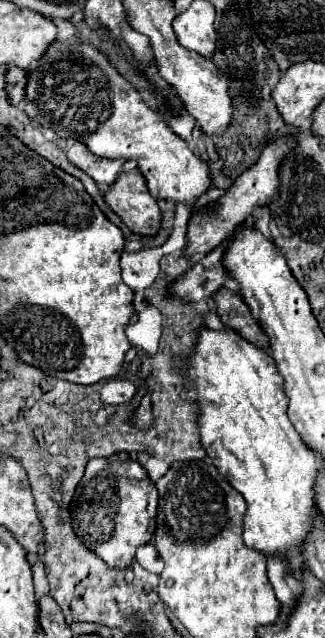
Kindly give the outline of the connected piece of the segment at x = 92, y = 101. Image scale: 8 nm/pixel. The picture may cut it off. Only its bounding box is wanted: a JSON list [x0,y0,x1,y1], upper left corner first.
[26,23,208,203]

